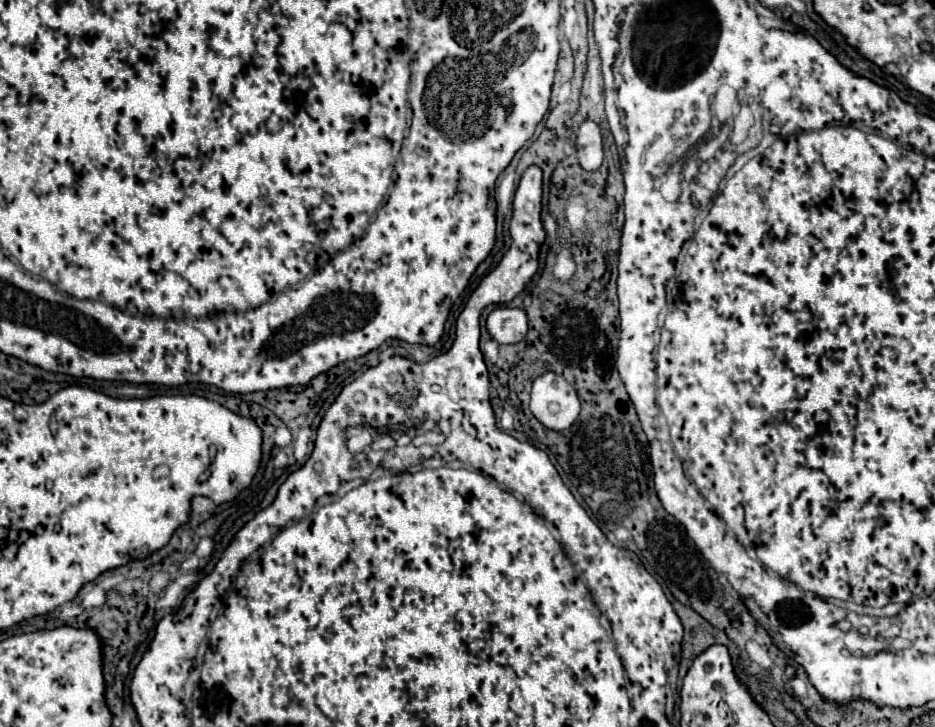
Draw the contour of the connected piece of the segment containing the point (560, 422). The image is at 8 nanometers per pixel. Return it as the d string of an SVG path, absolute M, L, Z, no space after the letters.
M551 371L533 381L529 407L535 419L553 431L569 429L581 409L575 389Z

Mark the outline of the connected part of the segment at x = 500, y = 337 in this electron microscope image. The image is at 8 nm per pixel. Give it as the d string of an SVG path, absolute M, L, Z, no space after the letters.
M497 307L487 317L489 335L499 343L519 343L527 335L527 313L519 307Z

